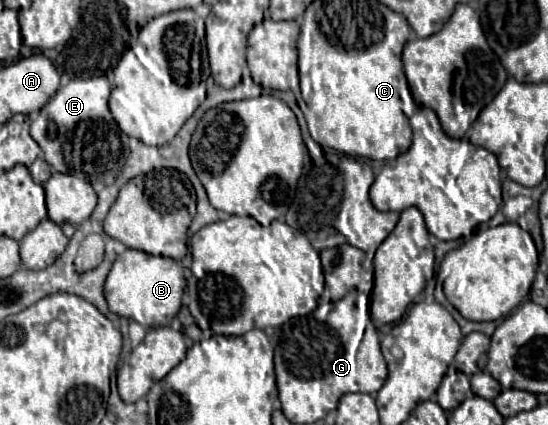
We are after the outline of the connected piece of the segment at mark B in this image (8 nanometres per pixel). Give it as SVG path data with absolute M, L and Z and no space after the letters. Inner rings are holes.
M130 248L114 260L112 270L104 284L108 308L114 314L132 318L142 326L170 324L170 320L178 314L182 306L182 290L184 290L184 270L180 262Z

